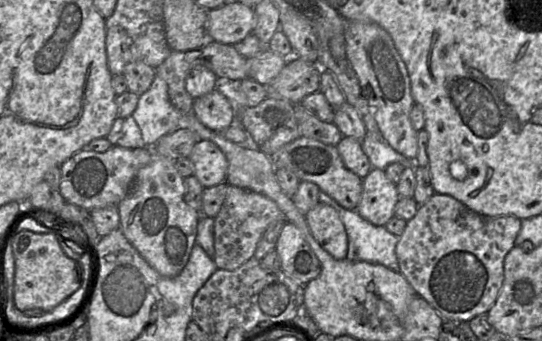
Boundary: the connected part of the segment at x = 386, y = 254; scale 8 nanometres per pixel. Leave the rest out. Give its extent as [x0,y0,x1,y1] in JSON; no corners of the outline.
[319,191,400,272]

